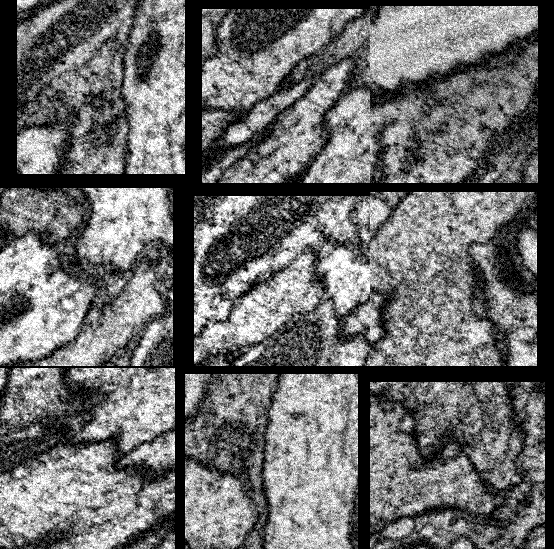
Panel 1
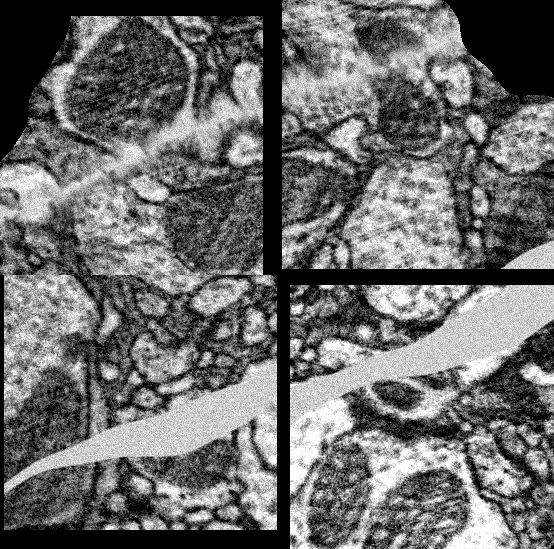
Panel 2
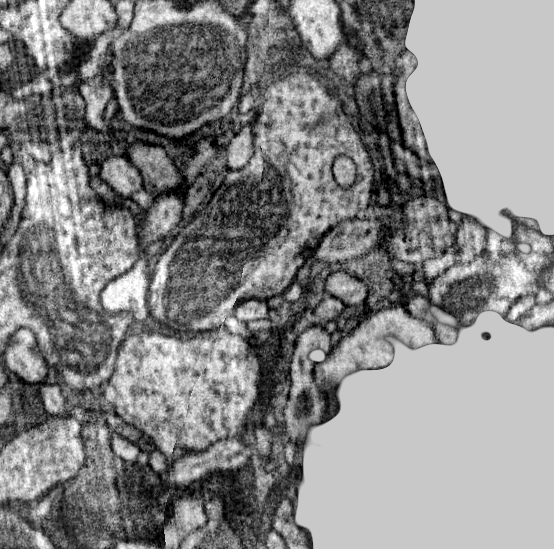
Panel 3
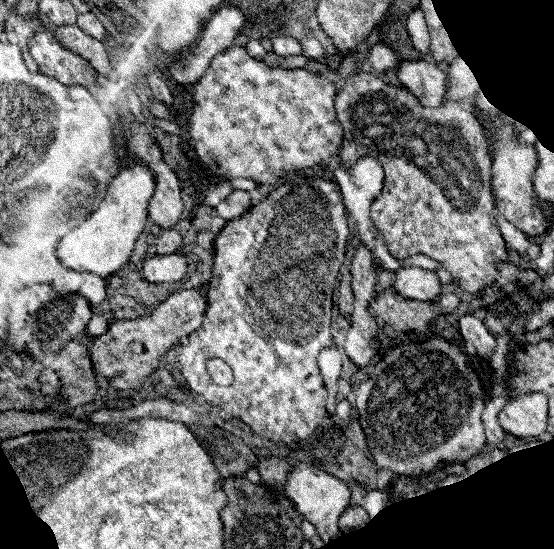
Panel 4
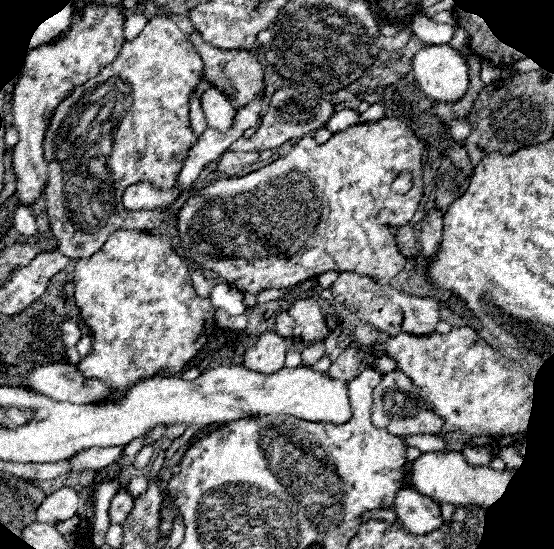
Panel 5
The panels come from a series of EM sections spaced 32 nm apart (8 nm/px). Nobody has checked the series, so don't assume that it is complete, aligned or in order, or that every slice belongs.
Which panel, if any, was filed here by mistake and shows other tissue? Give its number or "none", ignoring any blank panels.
1

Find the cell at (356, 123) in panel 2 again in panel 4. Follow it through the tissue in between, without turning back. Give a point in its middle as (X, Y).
(360, 184)

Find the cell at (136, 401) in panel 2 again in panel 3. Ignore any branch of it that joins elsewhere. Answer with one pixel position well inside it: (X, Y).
(471, 235)

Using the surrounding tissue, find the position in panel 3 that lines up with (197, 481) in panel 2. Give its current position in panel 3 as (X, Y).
(491, 289)

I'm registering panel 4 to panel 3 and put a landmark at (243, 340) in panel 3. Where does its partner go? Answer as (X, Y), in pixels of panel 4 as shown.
(228, 174)

